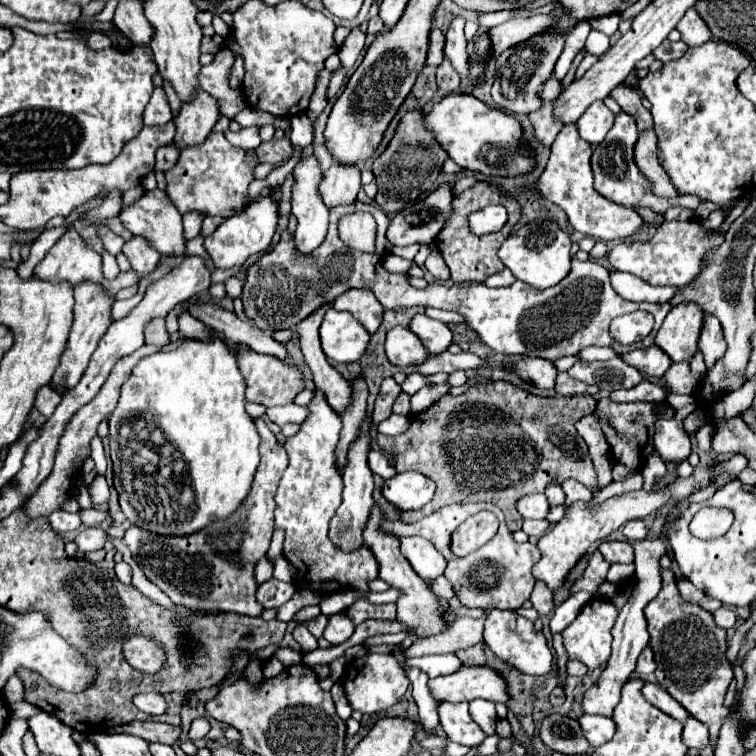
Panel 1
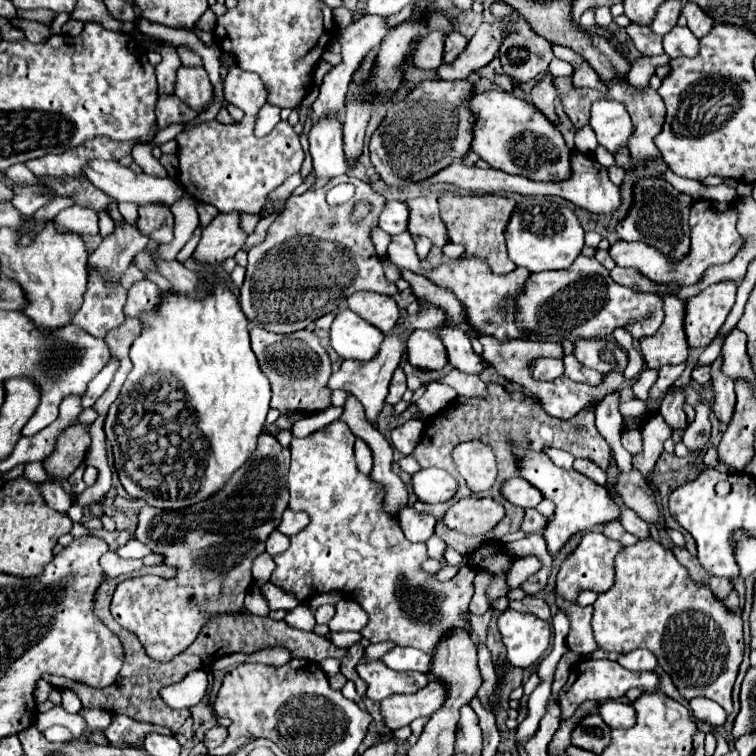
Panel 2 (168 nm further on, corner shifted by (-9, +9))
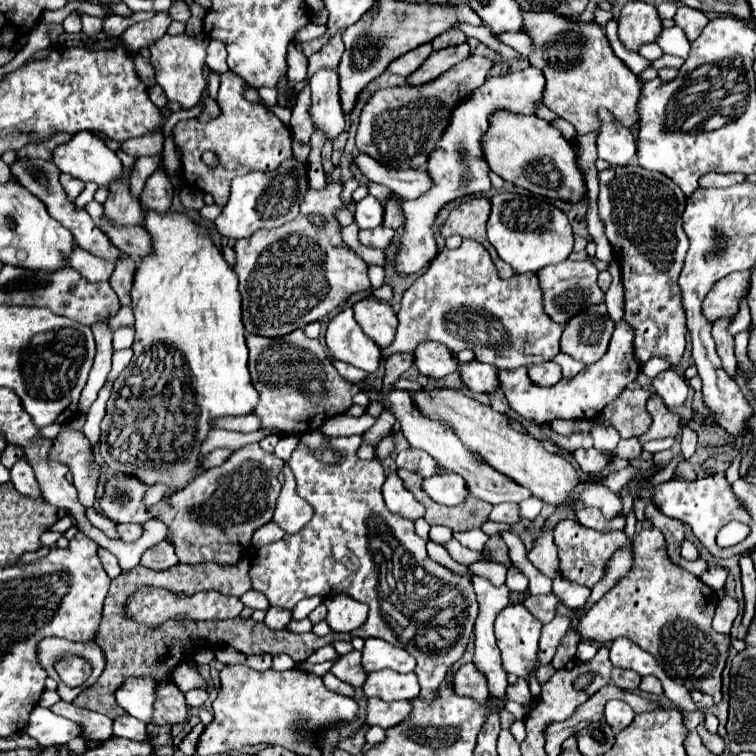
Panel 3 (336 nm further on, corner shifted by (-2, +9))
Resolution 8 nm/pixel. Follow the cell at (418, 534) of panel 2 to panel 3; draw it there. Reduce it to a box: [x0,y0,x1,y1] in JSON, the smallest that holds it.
[383,474,425,522]

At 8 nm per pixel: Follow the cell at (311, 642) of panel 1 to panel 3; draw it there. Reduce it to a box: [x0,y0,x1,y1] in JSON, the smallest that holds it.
[265,606,293,630]

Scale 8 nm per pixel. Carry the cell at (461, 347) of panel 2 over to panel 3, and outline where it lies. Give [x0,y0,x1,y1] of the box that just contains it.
[459,360,499,392]

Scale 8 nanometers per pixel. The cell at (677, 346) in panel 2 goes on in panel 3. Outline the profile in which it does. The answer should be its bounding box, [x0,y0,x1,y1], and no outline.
[599,166,689,366]

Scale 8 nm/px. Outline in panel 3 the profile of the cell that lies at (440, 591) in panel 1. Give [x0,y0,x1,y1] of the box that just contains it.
[429,526,453,546]

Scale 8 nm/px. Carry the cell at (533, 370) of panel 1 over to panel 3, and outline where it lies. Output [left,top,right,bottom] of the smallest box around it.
[529,360,561,386]

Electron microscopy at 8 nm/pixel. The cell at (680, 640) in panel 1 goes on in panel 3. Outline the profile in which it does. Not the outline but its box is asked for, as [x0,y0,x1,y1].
[579,528,731,704]

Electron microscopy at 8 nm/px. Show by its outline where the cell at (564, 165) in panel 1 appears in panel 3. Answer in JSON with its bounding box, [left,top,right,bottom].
[355,154,433,200]

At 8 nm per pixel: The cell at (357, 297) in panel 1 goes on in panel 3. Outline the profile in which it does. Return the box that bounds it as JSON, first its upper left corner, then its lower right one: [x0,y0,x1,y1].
[353,298,397,348]

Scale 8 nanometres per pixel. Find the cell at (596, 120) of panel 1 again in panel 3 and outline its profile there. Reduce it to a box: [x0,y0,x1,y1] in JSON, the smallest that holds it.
[597,108,637,166]

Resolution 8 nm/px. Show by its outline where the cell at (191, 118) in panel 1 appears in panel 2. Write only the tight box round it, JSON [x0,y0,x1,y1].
[174,66,212,108]

